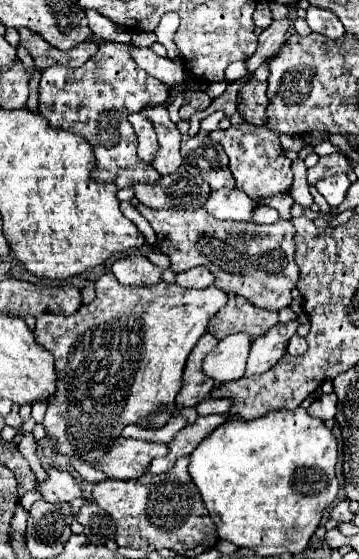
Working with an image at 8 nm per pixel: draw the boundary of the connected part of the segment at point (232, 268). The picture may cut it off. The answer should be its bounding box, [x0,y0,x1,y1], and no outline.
[136,204,300,310]

